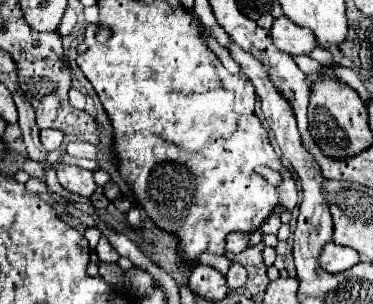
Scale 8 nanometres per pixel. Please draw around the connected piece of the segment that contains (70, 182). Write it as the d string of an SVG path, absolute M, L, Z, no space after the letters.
M62 163L58 167L58 181L68 191L84 195L84 197L92 197L92 193L98 189L94 183L92 171L82 169L82 167L74 167L74 165L66 165L66 163Z

